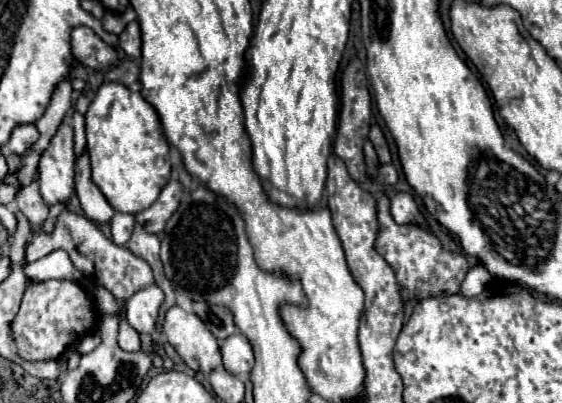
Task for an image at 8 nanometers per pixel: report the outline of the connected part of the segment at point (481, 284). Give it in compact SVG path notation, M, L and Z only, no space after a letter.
M483 265L471 267L467 277L465 277L465 281L461 283L461 295L463 297L479 295L485 289L485 285L489 283L489 279L491 279L491 275L489 275L489 271Z

